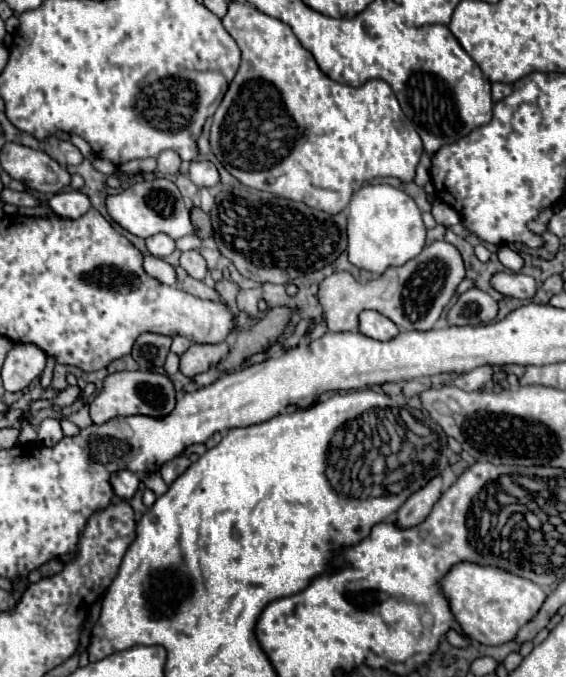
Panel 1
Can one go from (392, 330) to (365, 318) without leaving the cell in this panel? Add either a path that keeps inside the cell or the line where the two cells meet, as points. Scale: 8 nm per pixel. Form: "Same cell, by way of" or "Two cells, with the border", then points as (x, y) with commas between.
Same cell, by way of (391, 329)

